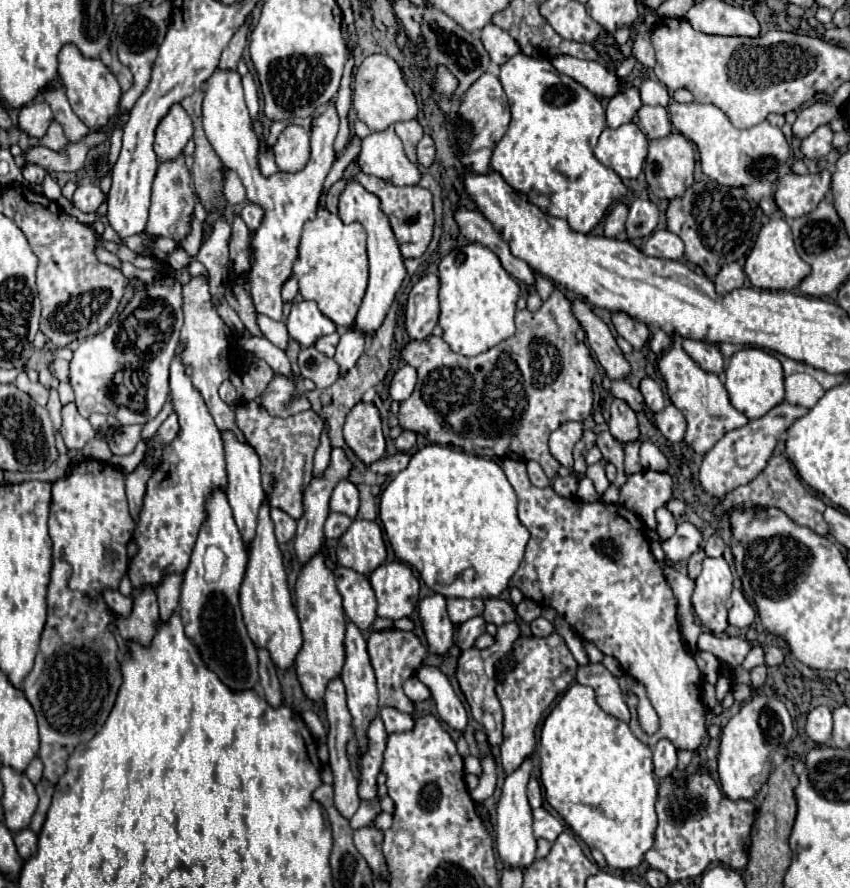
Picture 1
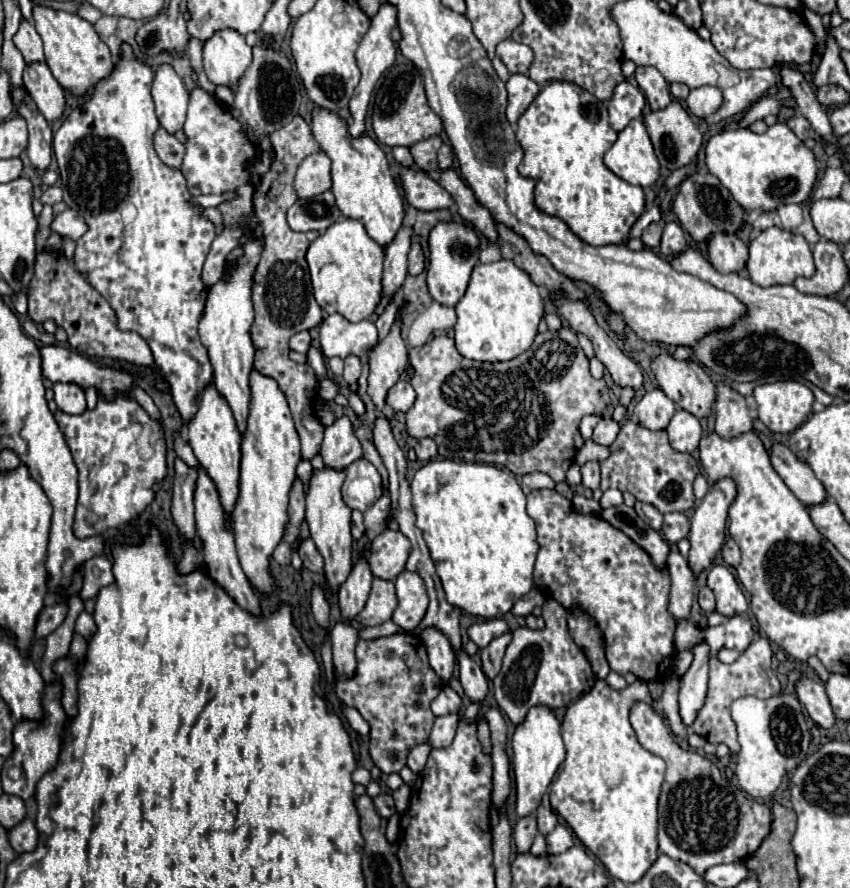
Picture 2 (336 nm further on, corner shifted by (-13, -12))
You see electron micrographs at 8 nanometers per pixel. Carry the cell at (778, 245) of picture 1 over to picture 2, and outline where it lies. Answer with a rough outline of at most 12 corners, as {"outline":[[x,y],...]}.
{"outline":[[768,228],[746,264],[758,286],[812,278],[810,244]]}

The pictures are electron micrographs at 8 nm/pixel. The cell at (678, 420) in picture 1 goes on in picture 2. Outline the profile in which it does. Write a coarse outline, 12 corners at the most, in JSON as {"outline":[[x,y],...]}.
{"outline":[[678,410],[666,428],[670,446],[694,452],[702,438],[696,416]]}

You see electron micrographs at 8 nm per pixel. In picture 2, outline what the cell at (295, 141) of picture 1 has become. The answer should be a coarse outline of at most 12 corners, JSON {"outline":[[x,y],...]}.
{"outline":[[324,152],[300,162],[294,188],[300,198],[330,190]]}

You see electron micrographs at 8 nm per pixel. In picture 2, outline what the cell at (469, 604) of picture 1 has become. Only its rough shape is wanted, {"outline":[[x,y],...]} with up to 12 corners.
{"outline":[[500,618],[476,622],[468,628],[470,640],[478,648],[508,632]]}

